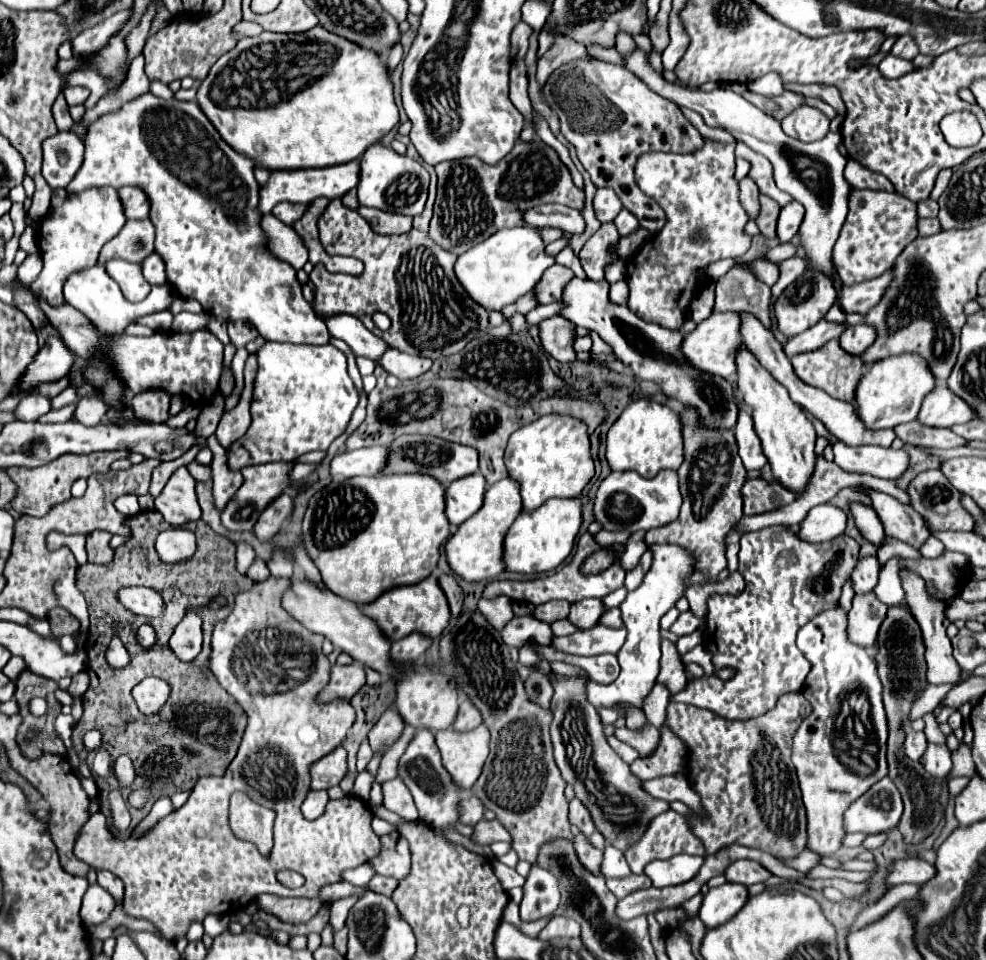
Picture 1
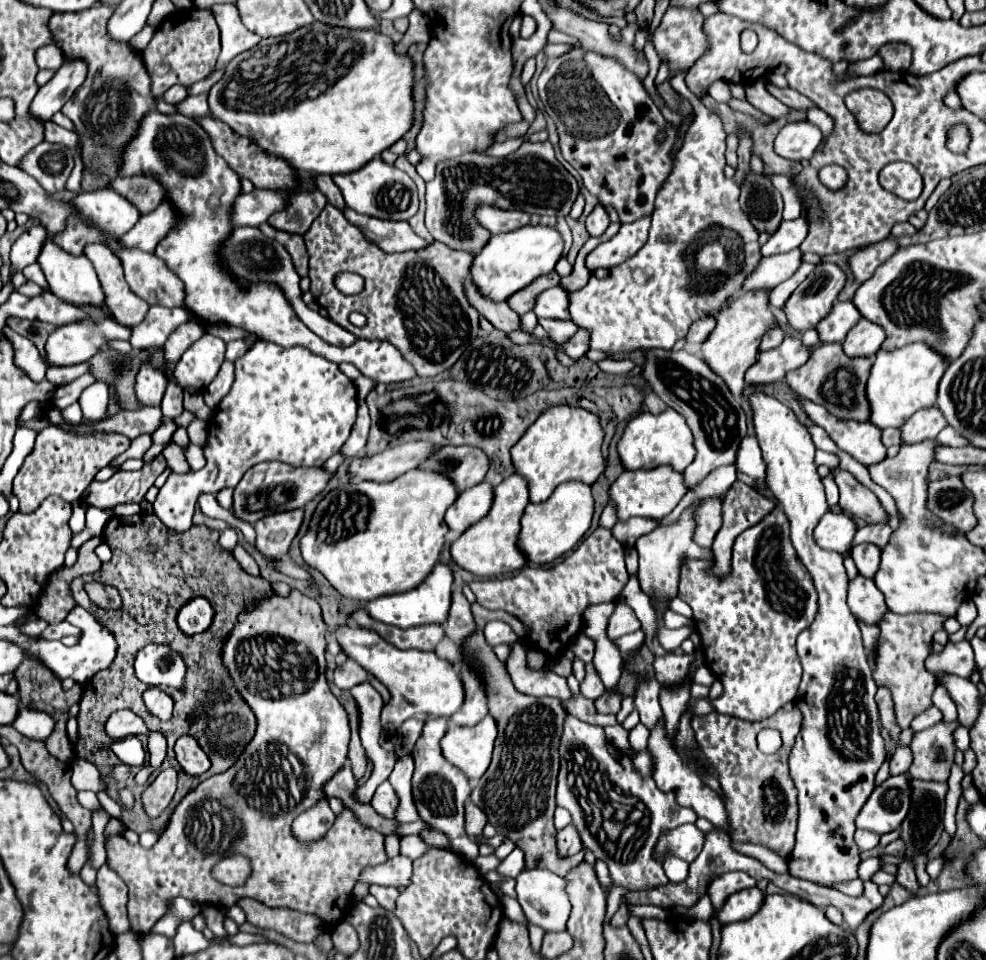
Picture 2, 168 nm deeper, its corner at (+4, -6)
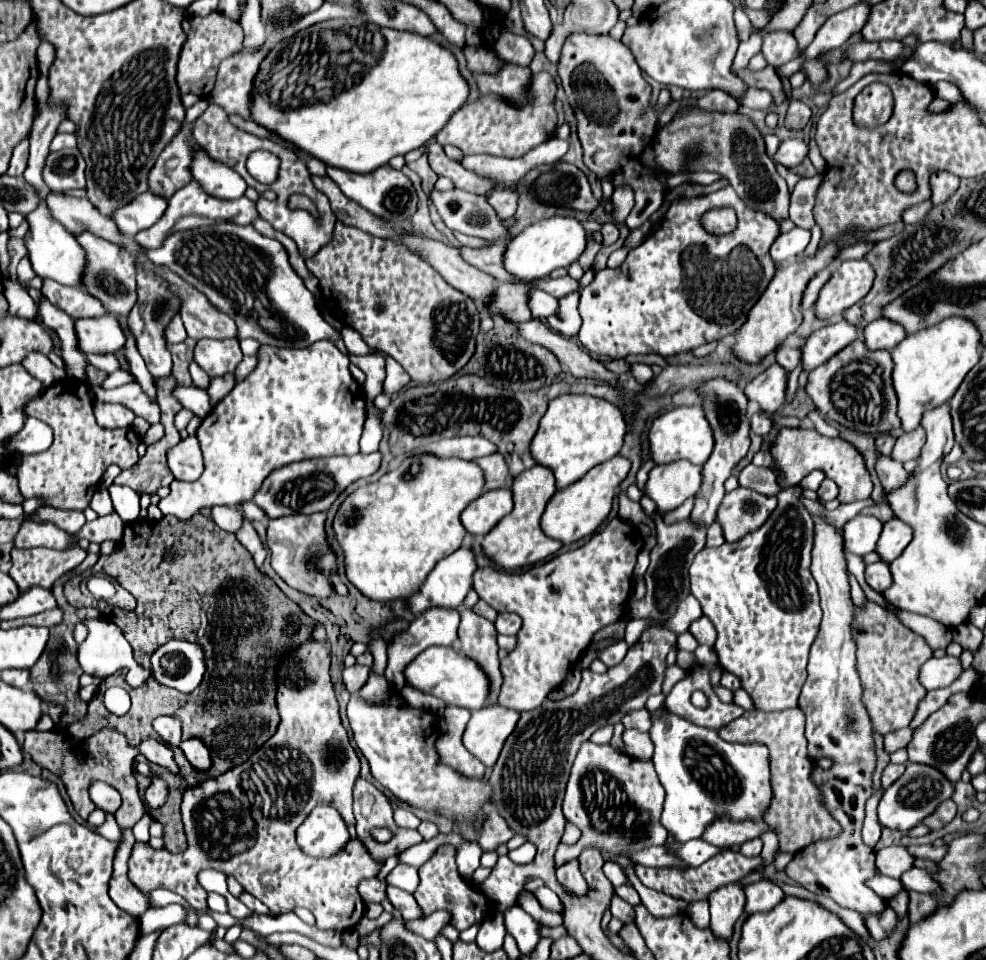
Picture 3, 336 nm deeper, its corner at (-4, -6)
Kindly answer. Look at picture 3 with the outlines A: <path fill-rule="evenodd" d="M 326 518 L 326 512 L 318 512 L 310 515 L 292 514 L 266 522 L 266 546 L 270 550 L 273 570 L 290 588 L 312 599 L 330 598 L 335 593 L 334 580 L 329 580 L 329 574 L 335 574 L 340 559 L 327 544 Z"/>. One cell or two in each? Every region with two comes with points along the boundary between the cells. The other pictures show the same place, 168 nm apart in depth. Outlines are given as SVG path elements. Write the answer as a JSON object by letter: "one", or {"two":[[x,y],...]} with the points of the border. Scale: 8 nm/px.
{"A":"one"}

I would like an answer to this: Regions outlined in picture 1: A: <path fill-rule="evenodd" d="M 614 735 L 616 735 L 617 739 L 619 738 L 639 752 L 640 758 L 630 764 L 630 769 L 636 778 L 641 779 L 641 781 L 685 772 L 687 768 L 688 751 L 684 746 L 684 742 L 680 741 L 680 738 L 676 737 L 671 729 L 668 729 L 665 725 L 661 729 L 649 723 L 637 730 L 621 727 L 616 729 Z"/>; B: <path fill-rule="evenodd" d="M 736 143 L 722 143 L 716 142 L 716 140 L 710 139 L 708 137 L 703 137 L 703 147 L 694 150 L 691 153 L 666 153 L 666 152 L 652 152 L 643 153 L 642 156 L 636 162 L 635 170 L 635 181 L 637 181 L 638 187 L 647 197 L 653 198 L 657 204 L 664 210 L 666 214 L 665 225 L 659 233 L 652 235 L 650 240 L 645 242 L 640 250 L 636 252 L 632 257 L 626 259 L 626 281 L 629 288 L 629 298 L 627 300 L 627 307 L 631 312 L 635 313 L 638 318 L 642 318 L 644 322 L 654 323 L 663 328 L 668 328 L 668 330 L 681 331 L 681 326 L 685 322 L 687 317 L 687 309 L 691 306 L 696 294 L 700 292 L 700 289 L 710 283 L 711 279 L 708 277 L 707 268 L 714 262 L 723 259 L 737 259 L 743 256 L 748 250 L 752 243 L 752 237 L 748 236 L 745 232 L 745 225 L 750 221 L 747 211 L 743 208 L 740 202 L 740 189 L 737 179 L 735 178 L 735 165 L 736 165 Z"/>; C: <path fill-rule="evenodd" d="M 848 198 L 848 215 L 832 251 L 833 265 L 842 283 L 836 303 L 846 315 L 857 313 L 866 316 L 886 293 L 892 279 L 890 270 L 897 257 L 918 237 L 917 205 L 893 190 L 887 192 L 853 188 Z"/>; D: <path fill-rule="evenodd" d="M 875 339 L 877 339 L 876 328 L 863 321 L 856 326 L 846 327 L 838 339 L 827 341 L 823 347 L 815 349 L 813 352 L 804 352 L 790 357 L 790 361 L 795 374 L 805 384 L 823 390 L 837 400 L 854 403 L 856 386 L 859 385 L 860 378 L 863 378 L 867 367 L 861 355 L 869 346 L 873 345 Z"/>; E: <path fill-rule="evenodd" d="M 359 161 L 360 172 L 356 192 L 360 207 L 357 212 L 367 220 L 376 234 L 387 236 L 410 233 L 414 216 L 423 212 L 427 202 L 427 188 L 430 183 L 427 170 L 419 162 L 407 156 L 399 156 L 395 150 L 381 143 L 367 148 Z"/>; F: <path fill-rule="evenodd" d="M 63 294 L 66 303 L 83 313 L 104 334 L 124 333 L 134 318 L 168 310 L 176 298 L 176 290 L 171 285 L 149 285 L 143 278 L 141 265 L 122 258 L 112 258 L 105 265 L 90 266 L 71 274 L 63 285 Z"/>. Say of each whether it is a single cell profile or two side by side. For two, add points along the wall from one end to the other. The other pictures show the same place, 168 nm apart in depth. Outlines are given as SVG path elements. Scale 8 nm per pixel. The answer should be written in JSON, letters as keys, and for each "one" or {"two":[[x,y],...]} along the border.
{"A":{"two":[[660,729],[657,745],[648,755],[640,757]]},"B":"one","C":{"two":[[889,271],[887,270],[880,276],[869,280],[842,285]]},"D":{"two":[[838,338],[839,344],[846,351],[854,355],[860,355]]},"E":{"two":[[360,206],[376,207],[413,217]]},"F":{"two":[[104,265],[106,273],[119,286],[122,294],[131,302],[142,300],[151,286]]}}

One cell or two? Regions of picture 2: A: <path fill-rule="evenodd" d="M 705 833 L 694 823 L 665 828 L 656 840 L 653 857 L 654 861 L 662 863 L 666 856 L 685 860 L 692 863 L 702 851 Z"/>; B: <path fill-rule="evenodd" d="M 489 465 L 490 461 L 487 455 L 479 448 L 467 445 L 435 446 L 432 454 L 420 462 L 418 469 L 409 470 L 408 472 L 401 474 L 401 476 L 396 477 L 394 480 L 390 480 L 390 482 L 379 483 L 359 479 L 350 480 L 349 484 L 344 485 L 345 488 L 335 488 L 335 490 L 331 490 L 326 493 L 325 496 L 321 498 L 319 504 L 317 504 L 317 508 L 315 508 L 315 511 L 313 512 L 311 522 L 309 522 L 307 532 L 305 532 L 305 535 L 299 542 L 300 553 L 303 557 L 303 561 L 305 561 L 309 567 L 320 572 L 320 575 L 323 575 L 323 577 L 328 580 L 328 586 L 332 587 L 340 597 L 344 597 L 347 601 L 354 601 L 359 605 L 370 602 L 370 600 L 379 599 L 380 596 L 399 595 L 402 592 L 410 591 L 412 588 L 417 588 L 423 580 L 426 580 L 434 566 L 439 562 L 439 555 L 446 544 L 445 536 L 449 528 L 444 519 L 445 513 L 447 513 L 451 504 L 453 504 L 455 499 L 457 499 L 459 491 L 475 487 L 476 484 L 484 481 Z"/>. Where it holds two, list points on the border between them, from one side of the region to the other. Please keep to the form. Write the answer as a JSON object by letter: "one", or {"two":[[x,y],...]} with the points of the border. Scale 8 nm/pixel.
{"A":"one","B":{"two":[[418,469],[432,470],[442,474],[458,491]]}}

